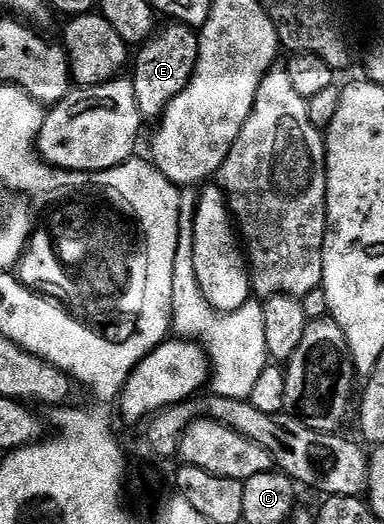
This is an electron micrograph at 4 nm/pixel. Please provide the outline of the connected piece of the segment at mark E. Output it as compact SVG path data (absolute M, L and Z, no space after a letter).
M169 22L166 25L166 28L164 26L158 27L153 35L136 49L135 59L131 64L131 72L133 68L131 79L135 86L135 102L139 102L139 110L146 121L156 121L160 118L167 110L169 103L186 88L190 78L193 77L193 71L199 58L200 35L190 28L188 24Z

